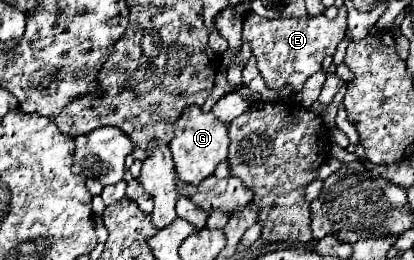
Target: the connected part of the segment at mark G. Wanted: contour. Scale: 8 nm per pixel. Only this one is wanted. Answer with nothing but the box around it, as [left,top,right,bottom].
[170,105,228,185]

